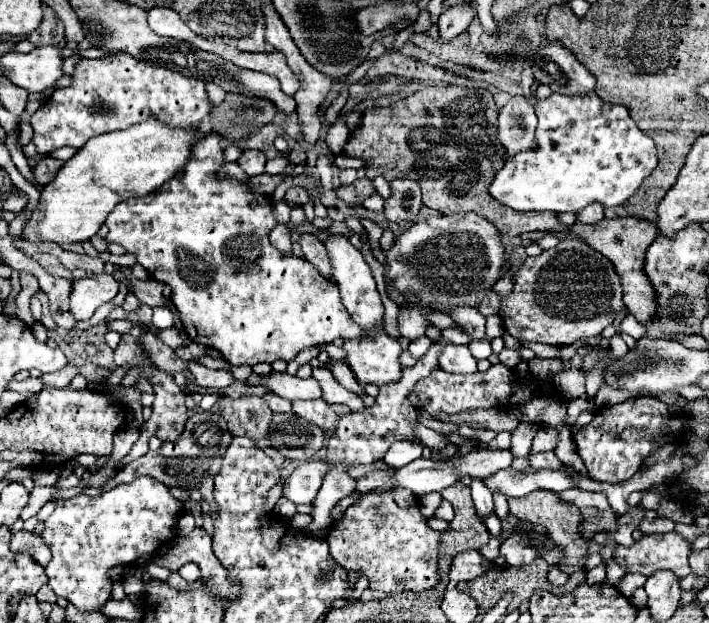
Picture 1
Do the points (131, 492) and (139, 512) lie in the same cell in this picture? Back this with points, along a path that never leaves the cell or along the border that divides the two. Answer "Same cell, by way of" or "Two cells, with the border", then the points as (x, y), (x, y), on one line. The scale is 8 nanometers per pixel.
Same cell, by way of (135, 503)

